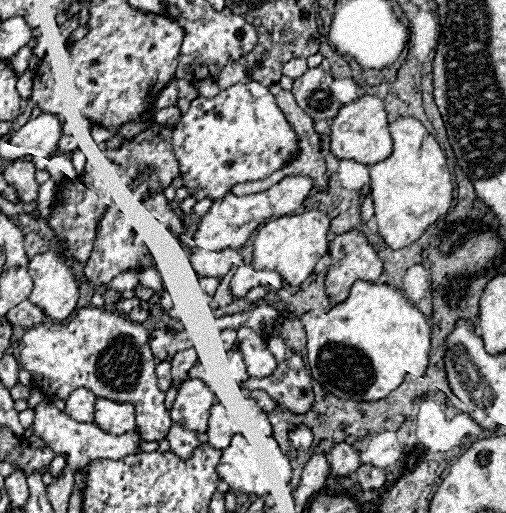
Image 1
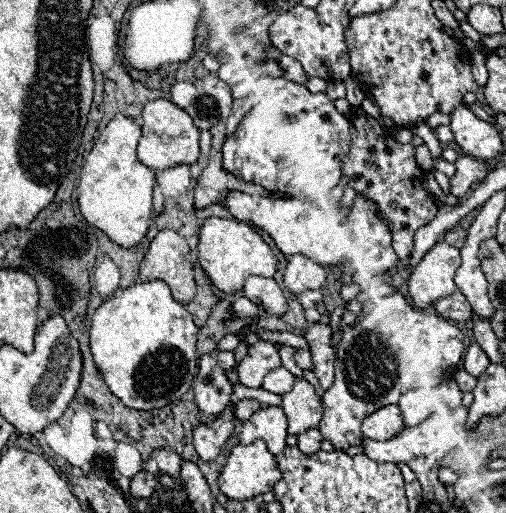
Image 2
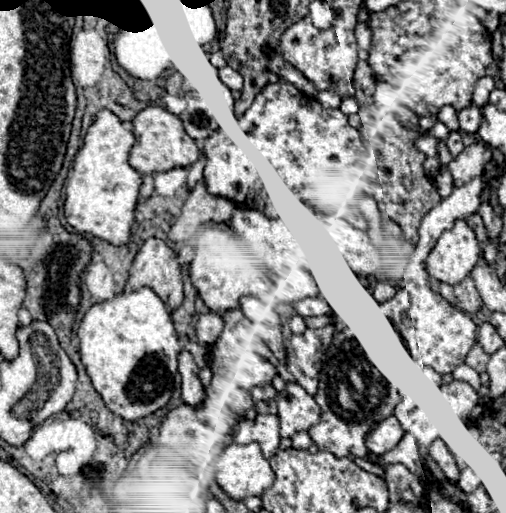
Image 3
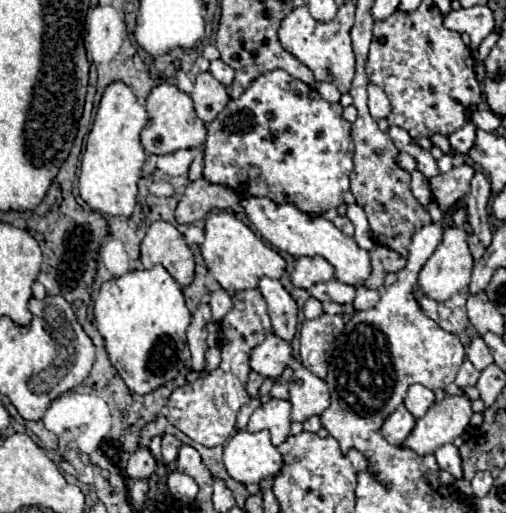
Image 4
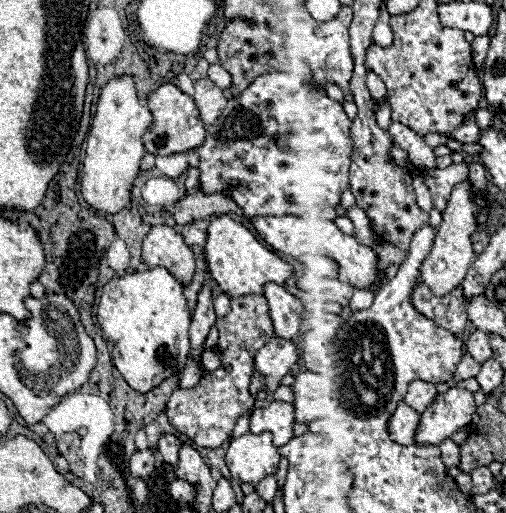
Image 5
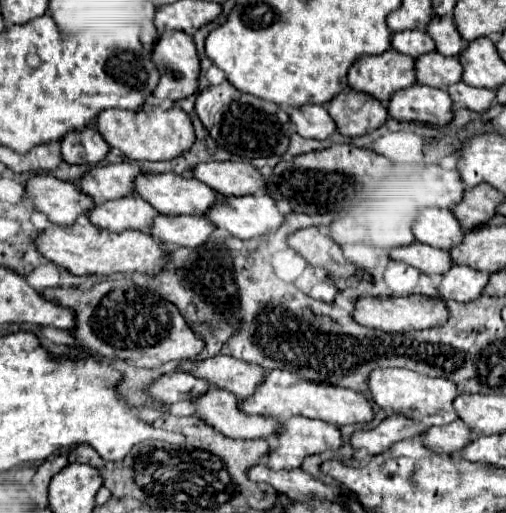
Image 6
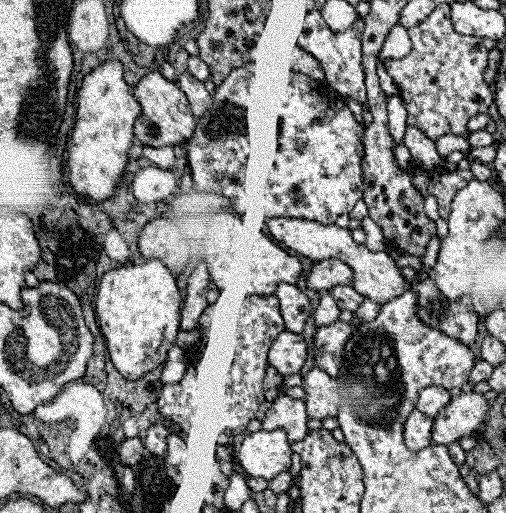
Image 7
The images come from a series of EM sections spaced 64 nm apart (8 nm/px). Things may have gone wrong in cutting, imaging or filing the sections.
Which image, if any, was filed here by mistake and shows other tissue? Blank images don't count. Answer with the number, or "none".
6

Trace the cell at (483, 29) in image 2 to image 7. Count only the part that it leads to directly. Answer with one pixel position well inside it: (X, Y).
(468, 20)

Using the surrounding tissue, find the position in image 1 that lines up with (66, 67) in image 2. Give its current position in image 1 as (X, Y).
(458, 61)

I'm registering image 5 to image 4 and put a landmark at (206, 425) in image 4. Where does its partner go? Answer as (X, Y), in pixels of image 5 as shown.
(206, 429)

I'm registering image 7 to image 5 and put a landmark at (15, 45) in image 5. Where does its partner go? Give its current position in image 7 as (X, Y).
(3, 38)

